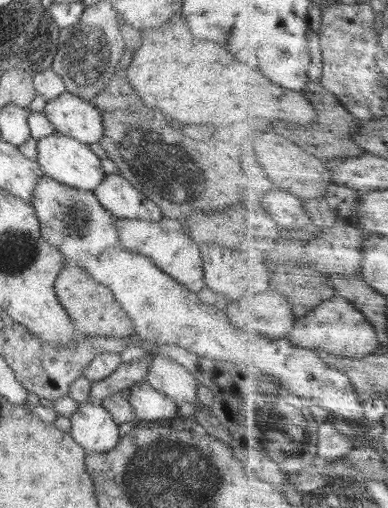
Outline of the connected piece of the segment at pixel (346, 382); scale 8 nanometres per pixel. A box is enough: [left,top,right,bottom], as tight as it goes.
[32,176,369,428]

